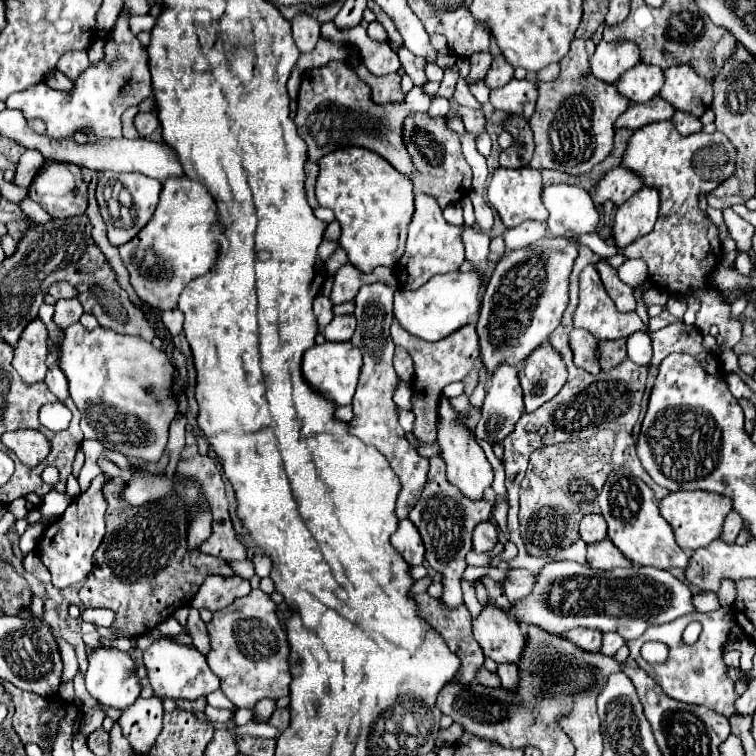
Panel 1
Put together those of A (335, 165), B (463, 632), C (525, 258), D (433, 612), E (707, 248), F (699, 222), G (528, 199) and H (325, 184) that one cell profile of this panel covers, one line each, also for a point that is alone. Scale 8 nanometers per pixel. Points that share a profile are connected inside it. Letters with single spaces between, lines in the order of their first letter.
A H
B D
C
E F
G

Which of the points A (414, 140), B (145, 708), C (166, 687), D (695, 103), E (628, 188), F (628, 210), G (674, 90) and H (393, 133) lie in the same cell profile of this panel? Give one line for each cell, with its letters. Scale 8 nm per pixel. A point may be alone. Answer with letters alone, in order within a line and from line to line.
A
B
C
D G
E
F
H

